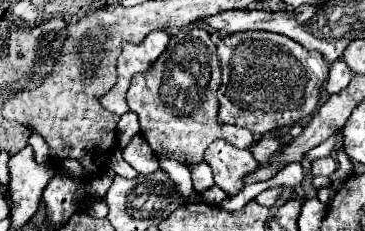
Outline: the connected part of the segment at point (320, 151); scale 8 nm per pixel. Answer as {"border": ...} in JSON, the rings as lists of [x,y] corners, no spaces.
{"border":[[[336,132],[335,134],[331,135],[325,142],[311,149],[305,155],[305,158],[303,158],[303,166],[305,166],[305,176],[307,176],[307,174],[311,174],[311,162],[313,160],[326,157],[331,153],[338,136],[339,132]]]}

